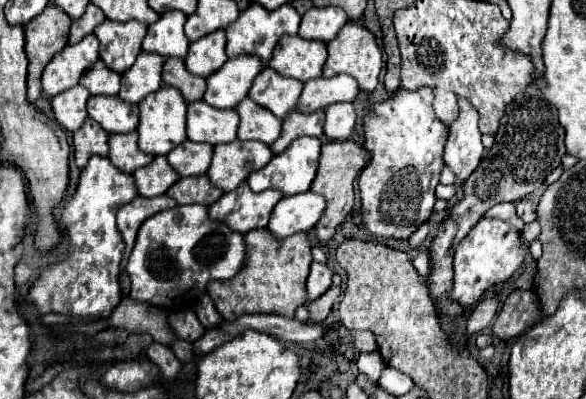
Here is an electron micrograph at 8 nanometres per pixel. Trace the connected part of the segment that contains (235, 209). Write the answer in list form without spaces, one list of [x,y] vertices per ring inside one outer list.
[[[243,182],[233,192],[225,192],[215,204],[209,206],[209,216],[213,220],[225,222],[235,232],[249,232],[253,228],[265,228],[275,204],[283,198],[281,192],[267,190],[253,194]]]

